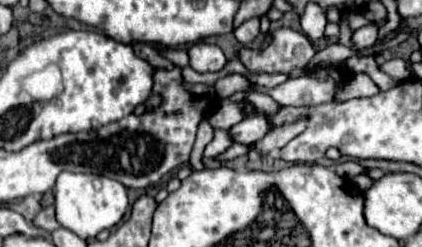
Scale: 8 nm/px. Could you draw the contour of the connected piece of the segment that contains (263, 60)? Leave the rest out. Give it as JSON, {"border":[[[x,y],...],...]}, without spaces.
{"border":[[[276,29],[272,43],[264,49],[242,47],[238,59],[252,73],[284,73],[290,79],[310,75],[306,65],[312,61],[316,51],[304,33],[292,29]]]}

